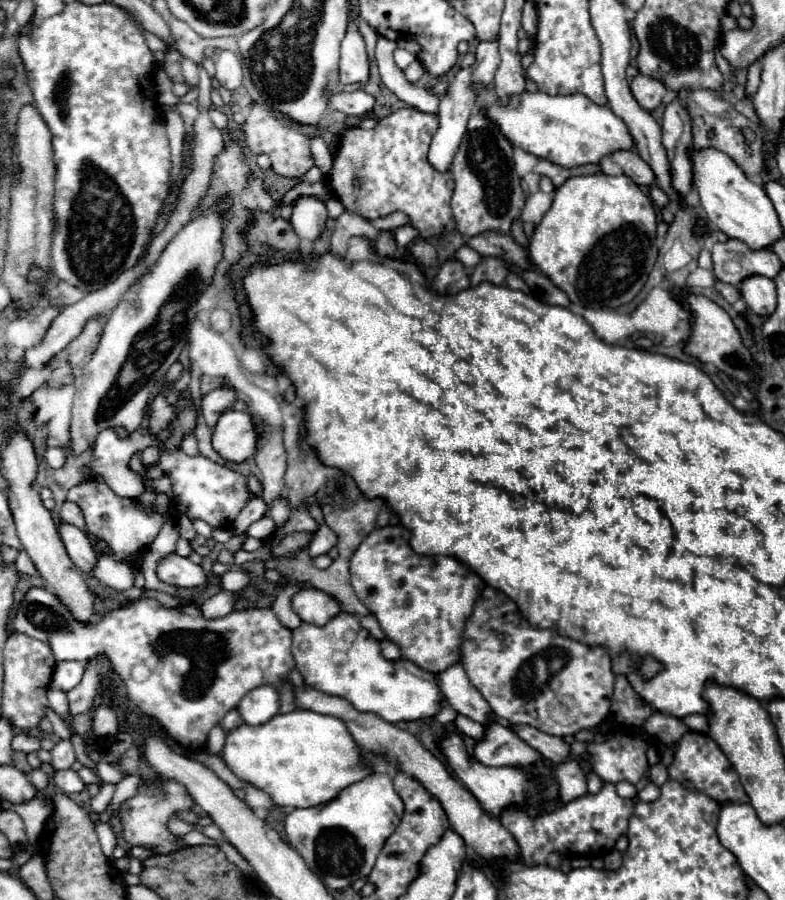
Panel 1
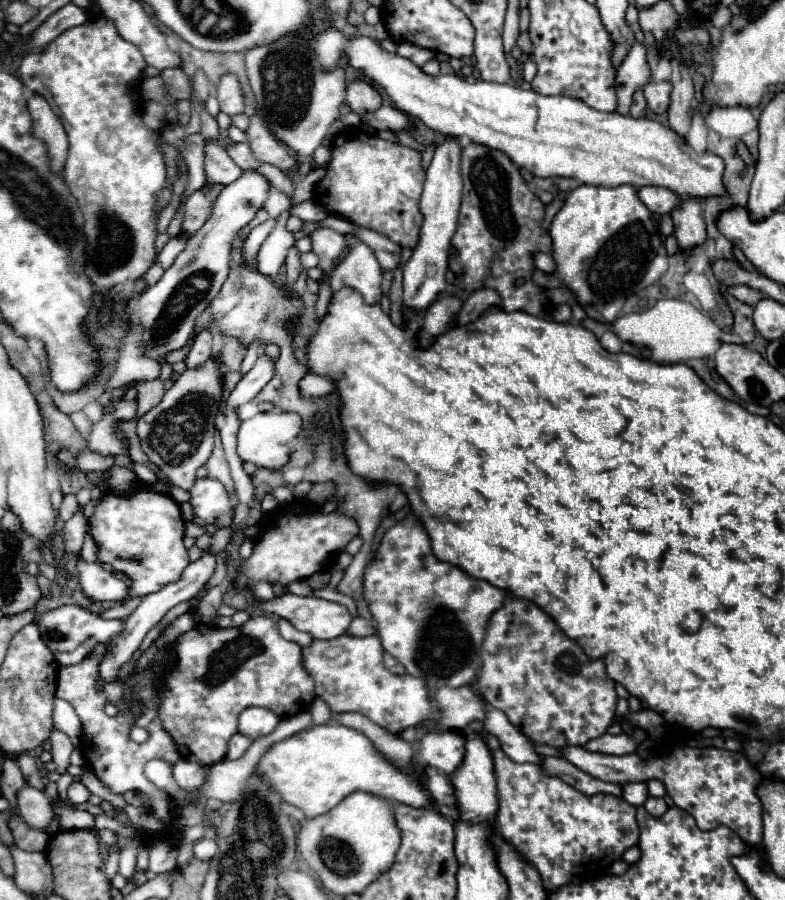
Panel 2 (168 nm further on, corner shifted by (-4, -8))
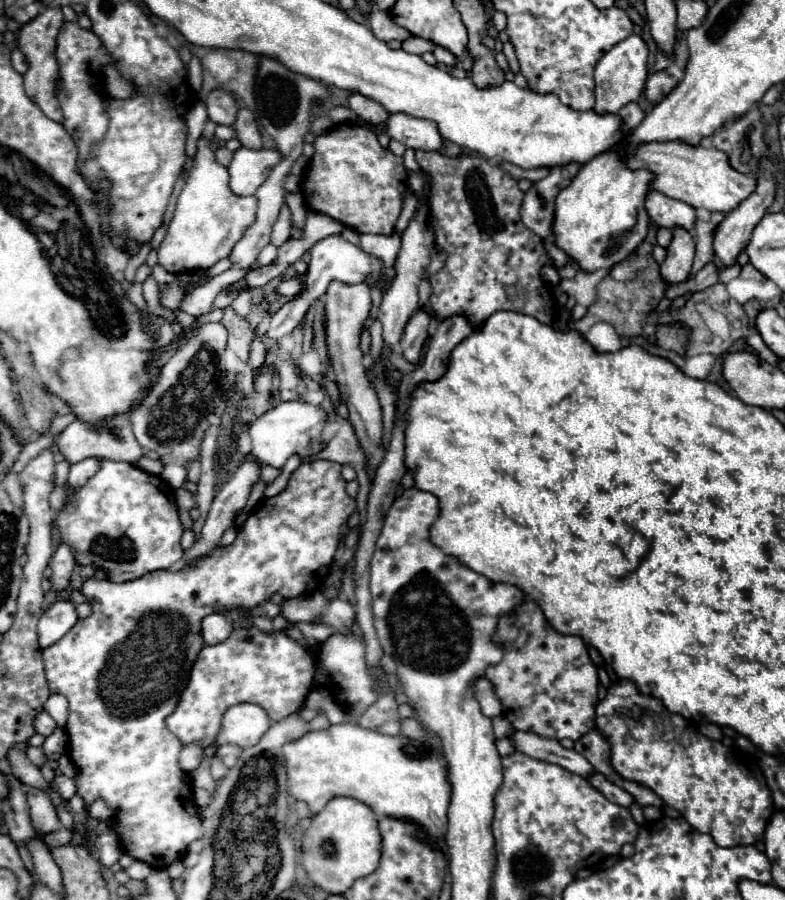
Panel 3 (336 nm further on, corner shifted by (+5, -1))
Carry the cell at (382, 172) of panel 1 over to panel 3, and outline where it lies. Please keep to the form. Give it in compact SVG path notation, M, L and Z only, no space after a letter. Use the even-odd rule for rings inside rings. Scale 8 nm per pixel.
M358 123L336 125L314 139L314 157L302 181L302 197L310 211L324 213L356 233L390 235L402 211L408 171L402 157L382 149L376 133Z

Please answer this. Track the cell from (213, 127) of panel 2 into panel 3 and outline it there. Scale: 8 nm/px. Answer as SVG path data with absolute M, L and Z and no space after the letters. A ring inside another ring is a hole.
M198 139L194 167L178 197L166 237L158 247L158 263L174 275L184 271L204 271L230 255L232 247L240 241L252 221L256 221L256 197L240 197L232 193L228 169L216 161L208 141Z

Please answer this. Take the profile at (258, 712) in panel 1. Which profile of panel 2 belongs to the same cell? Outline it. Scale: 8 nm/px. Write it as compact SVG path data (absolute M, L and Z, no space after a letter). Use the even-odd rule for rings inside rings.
M259 706L245 708L239 716L239 732L249 738L259 738L259 736L271 734L277 724L279 724L279 716L267 708L259 708Z

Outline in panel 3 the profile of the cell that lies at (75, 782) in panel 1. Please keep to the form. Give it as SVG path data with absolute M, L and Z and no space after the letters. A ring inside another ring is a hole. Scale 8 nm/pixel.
M56 775L56 777L54 777L54 785L56 785L56 789L58 789L58 793L60 793L60 797L62 797L64 801L70 801L70 799L74 797L74 793L76 793L74 779L70 779L70 777L66 777L66 775Z

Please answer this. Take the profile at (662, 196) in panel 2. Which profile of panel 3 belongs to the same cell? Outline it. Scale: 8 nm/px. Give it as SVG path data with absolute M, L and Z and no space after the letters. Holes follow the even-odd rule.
M652 191L652 193L648 193L646 209L648 209L650 219L658 227L666 227L666 229L682 227L686 231L694 229L696 209L684 201L676 201L676 199L666 197L658 191Z

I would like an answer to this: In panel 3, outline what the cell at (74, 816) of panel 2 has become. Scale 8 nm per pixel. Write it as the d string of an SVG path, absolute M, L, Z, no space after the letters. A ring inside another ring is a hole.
M94 801L94 803L90 805L88 813L90 813L90 817L106 819L106 821L110 821L110 819L112 819L112 815L114 815L114 811L112 811L104 801Z

